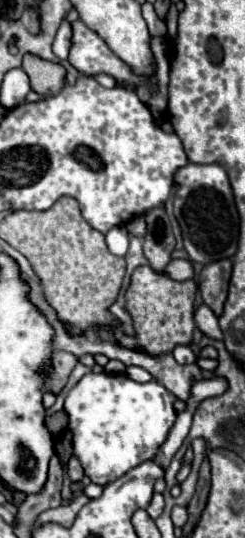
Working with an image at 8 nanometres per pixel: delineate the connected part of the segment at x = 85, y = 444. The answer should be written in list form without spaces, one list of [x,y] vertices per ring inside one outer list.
[[[123,373],[85,375],[65,397],[65,411],[73,433],[73,455],[83,465],[85,475],[97,485],[107,485],[155,457],[177,417],[173,399],[175,397],[155,379],[137,383]]]

